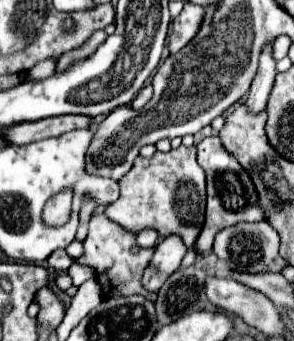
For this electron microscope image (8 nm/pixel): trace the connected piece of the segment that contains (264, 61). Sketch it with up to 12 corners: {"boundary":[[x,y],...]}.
{"boundary":[[271,44],[263,50],[245,108],[259,114],[275,80]]}

